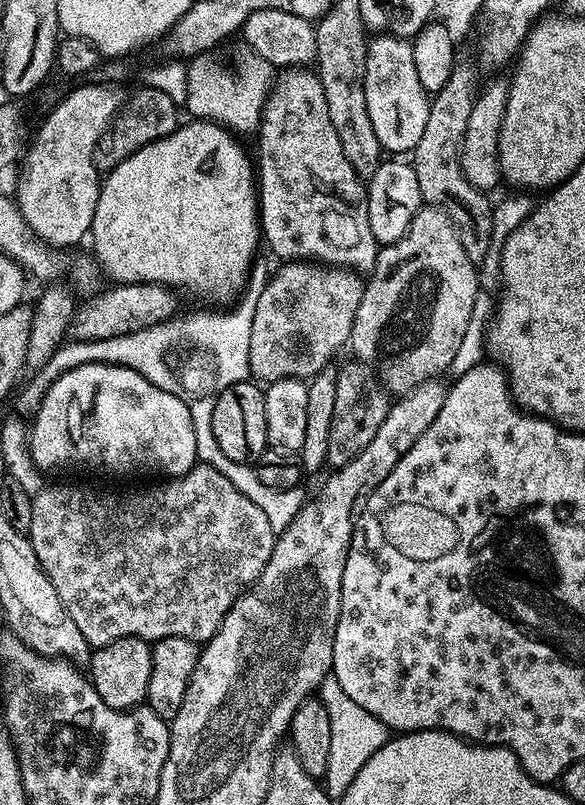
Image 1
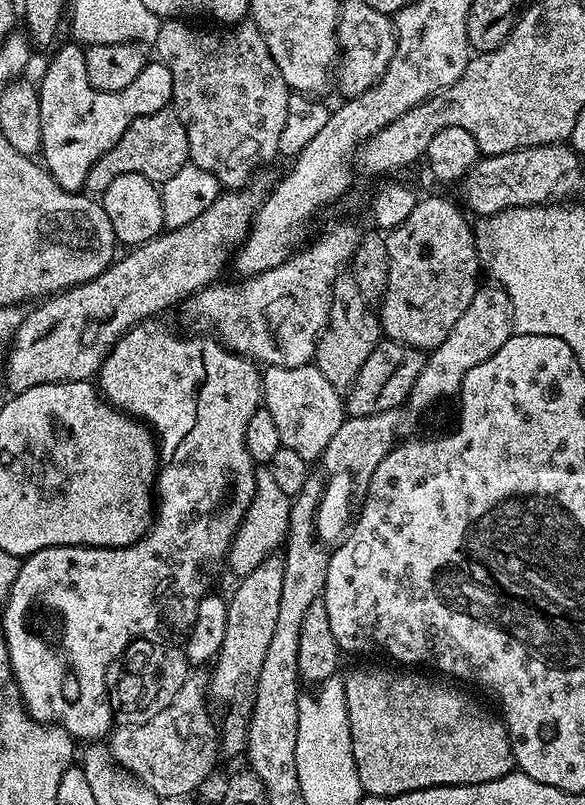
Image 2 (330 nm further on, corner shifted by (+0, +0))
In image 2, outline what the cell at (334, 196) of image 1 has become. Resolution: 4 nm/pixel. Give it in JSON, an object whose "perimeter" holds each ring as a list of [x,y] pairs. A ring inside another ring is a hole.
{"perimeter":[[[341,274],[332,287],[332,301],[328,324],[316,341],[314,363],[326,377],[326,382],[338,390],[347,390],[358,378],[358,372],[370,358],[370,350],[382,339],[379,315],[362,298],[362,290],[358,290],[358,282],[350,274]]]}

